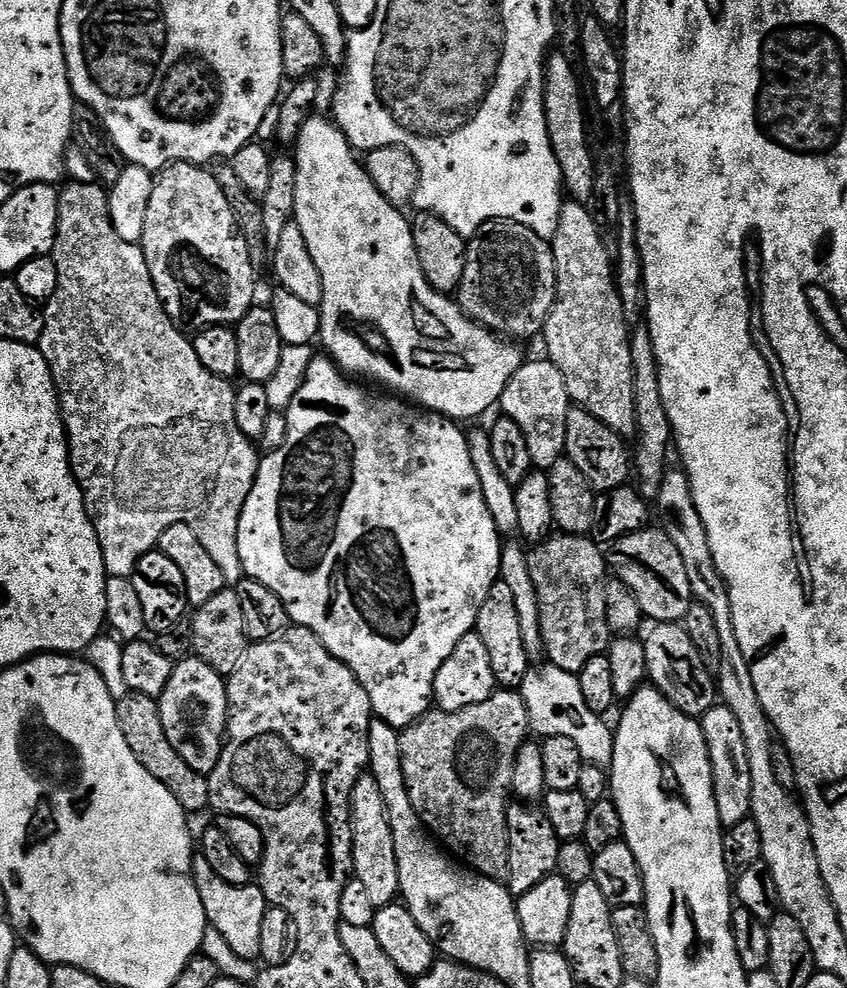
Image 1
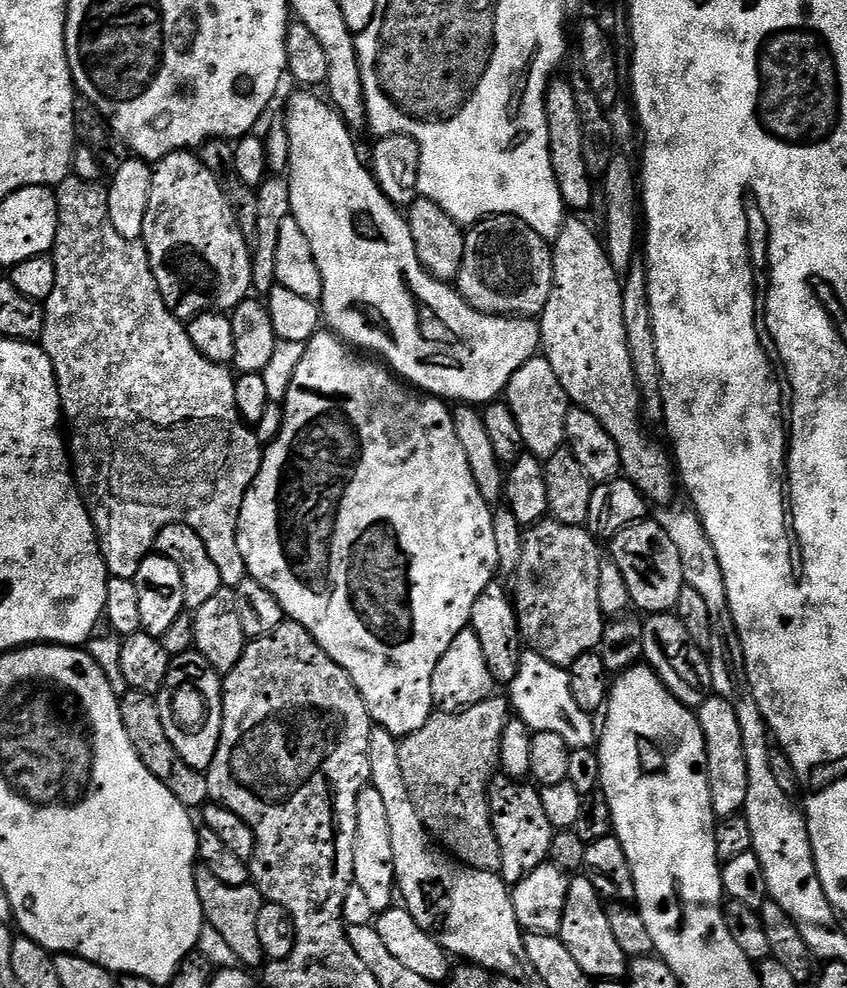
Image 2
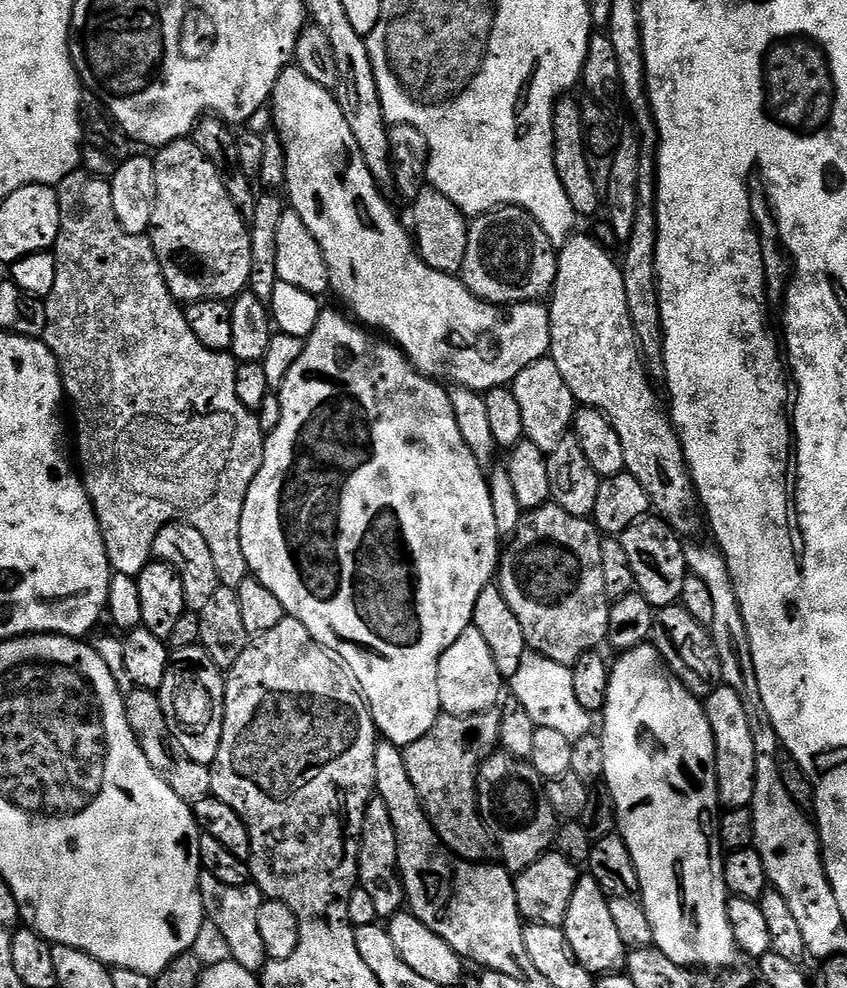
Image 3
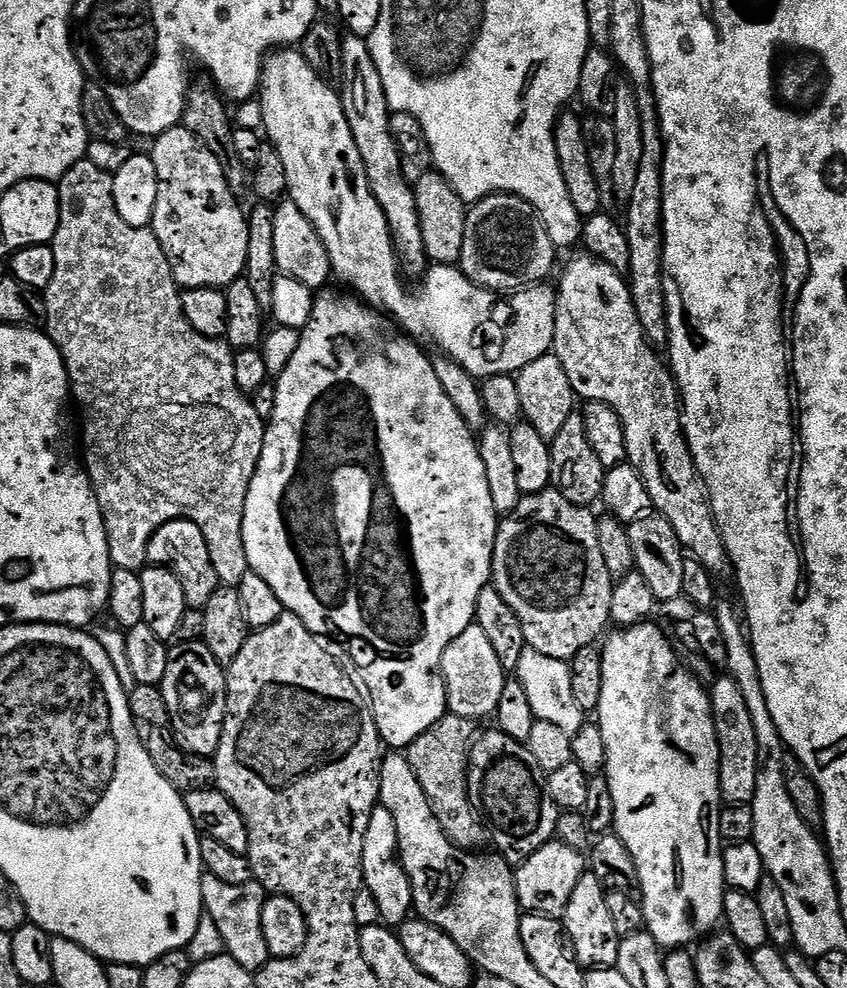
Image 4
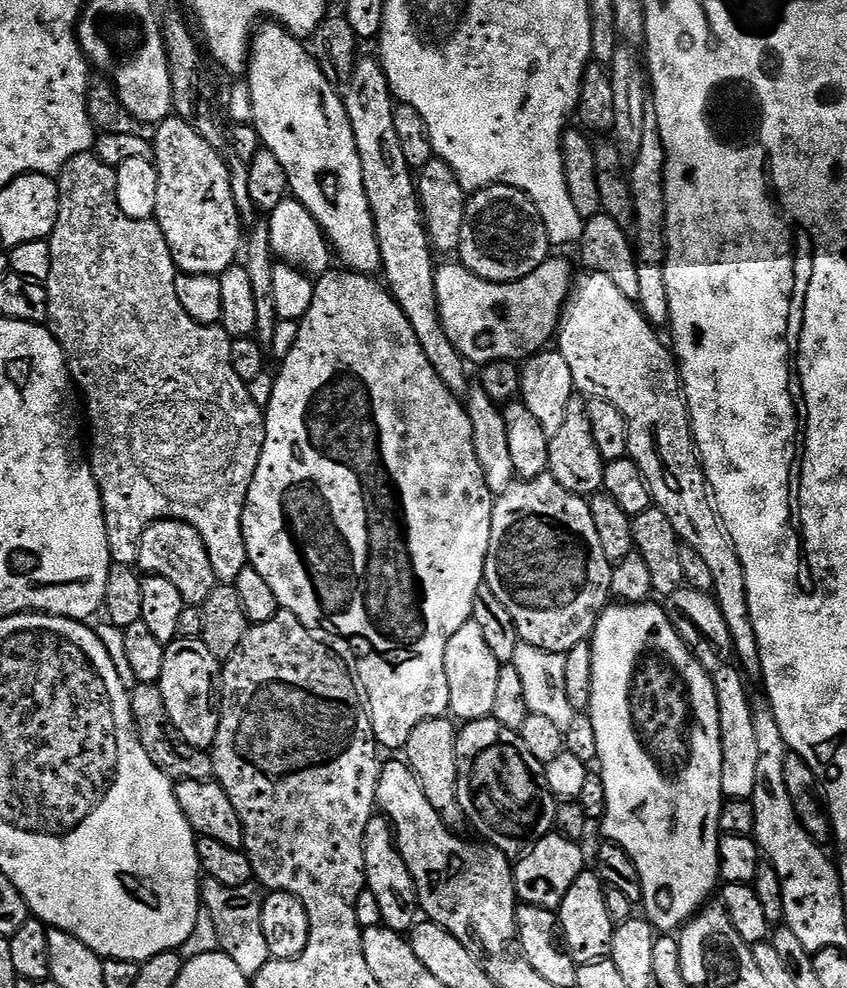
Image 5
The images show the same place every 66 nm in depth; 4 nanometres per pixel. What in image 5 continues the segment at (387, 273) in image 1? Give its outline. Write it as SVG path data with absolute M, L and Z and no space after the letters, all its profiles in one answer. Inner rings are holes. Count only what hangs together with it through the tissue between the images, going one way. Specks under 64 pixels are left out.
M264 22L255 29L250 41L250 55L246 69L246 83L253 98L253 118L260 142L282 162L291 195L314 214L318 226L328 238L345 269L376 274L381 271L380 250L370 202L362 182L362 162L354 142L354 130L344 109L344 102L337 85L326 82L326 74L318 66L311 51L299 39L277 22ZM556 254L549 255L534 274L509 284L478 278L459 262L441 263L436 269L440 320L450 342L469 365L483 366L495 360L520 362L535 356L551 336L553 339L573 280L571 262Z

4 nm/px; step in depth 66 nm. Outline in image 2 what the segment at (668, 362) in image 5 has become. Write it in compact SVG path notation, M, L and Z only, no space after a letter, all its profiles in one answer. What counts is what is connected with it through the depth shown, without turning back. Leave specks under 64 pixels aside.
M584 218L565 219L551 250L554 270L552 293L538 317L543 359L548 360L550 366L554 366L554 374L558 374L558 382L562 382L562 390L568 395L569 401L594 414L602 422L606 434L614 438L620 455L620 467L626 479L638 486L638 490L648 497L653 505L671 505L675 501L672 499L676 496L676 488L678 492L678 469L669 449L665 445L664 449L662 445L655 444L644 433L646 424L642 419L640 391L634 378L634 366L630 362L626 322L622 316L621 277L617 276L614 266L610 266L608 252L604 249L597 229L595 232Z

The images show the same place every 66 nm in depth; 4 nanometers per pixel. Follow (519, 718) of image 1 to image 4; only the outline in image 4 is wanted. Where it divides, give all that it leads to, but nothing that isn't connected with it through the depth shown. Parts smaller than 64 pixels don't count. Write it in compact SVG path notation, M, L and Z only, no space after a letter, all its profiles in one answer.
M445 714L437 724L426 734L422 734L406 749L406 755L430 806L434 810L434 818L442 826L445 834L451 838L452 843L460 848L469 850L480 850L486 844L486 829L479 816L472 808L472 803L468 800L468 752L472 748L472 742L477 735L478 728L475 723L461 716Z

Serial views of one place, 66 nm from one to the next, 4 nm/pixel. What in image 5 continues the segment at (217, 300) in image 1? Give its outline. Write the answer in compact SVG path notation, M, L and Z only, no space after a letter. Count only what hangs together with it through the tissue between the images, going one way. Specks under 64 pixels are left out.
M175 114L155 125L154 132L154 163L158 174L158 202L154 217L156 225L162 230L162 234L166 234L166 246L170 246L172 260L180 272L219 276L237 263L242 252L242 241L246 236L240 211L234 202L232 179L225 157L221 149L210 146L210 142L206 142L206 138L202 138L202 134L194 130L194 126Z

